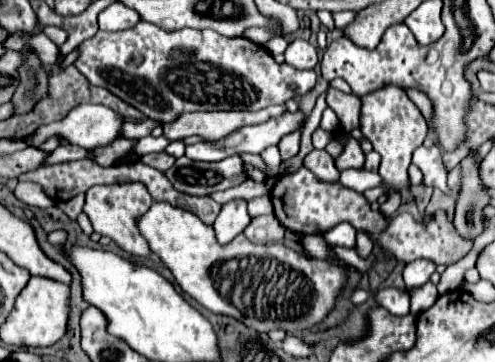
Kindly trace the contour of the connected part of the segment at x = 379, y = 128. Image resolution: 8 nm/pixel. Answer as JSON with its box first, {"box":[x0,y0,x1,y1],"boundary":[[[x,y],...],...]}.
{"box":[360,87,426,203],"boundary":[[[382,87],[378,91],[372,91],[362,97],[362,119],[360,119],[360,131],[364,137],[374,145],[374,151],[380,153],[380,177],[382,185],[364,191],[364,197],[368,203],[374,203],[380,195],[388,195],[390,191],[402,191],[410,185],[408,167],[412,163],[412,153],[422,145],[426,139],[426,121],[420,109],[410,101],[406,91],[400,87]]]}

